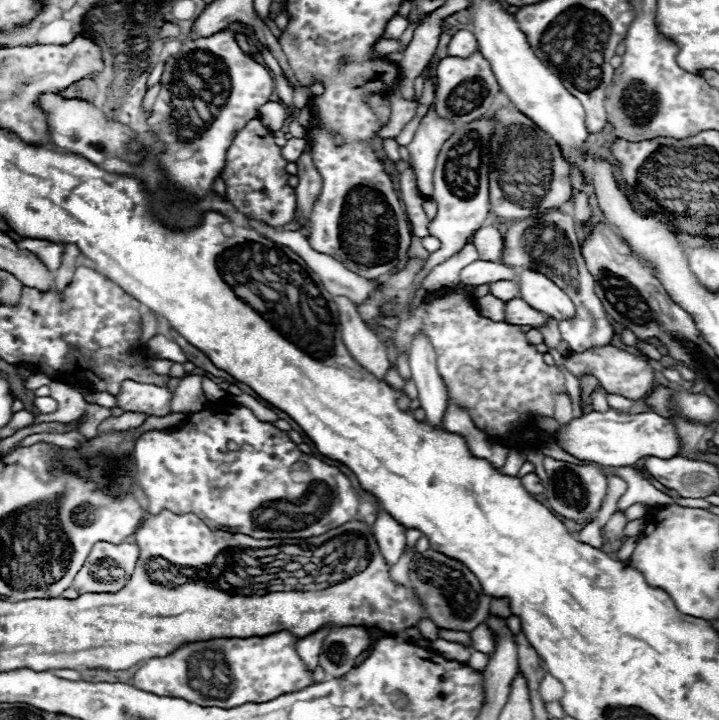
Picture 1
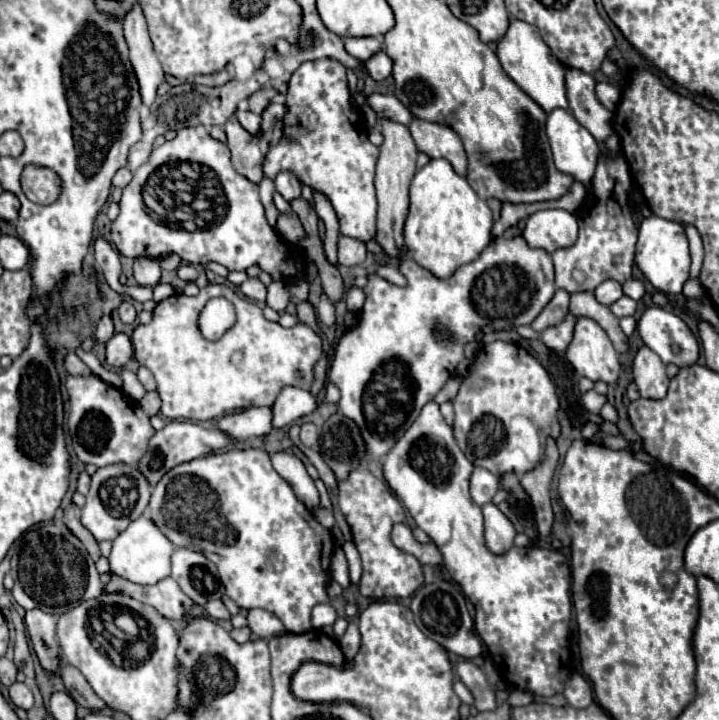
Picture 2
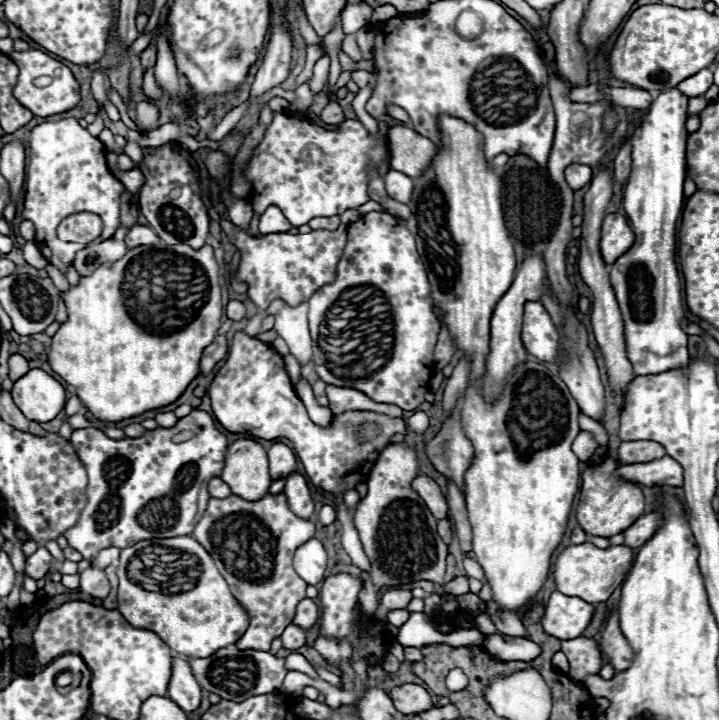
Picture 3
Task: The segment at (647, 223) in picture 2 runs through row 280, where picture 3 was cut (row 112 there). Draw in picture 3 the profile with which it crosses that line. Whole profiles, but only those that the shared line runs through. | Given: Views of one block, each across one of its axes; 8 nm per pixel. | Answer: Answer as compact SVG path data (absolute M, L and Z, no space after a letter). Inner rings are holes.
M676 88L662 92L650 106L650 112L644 116L640 128L632 132L632 174L624 188L624 210L630 220L630 226L636 234L636 242L632 248L622 254L610 270L610 282L616 292L624 324L626 324L626 352L632 362L636 376L660 374L674 368L684 368L690 362L688 354L688 338L680 328L680 320L684 318L682 310L682 284L676 270L674 248L676 248L676 220L682 212L684 192L682 184L686 178L686 106L688 96L680 94Z

